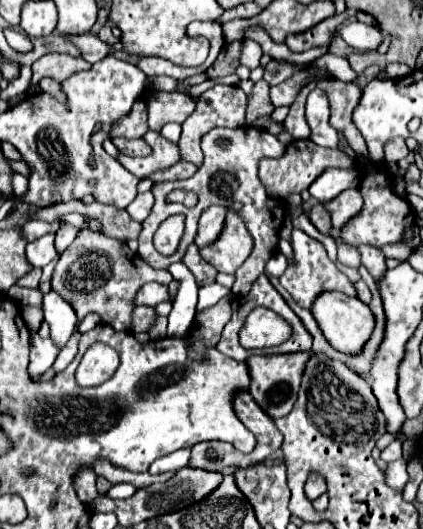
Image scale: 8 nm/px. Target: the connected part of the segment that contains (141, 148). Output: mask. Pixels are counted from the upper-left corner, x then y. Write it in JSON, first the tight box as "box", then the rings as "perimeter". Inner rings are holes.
{"box":[112,138,152,156],"perimeter":[[[114,138],[112,140],[114,146],[128,156],[148,156],[152,152],[152,148],[146,144],[144,138],[136,138],[136,140],[126,140],[126,138]]]}

